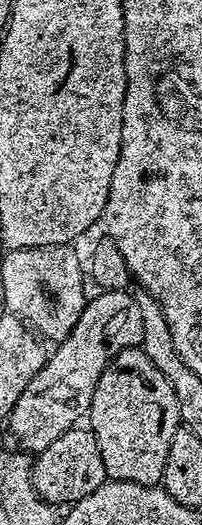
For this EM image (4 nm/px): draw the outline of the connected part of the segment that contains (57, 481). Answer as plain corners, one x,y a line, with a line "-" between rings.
82,425
73,427
68,433
64,433
64,437
56,437
56,441
48,445
48,449
37,452
33,456
30,472
38,498
49,505
79,503
107,482
104,457
100,457
100,445
96,445
93,431

